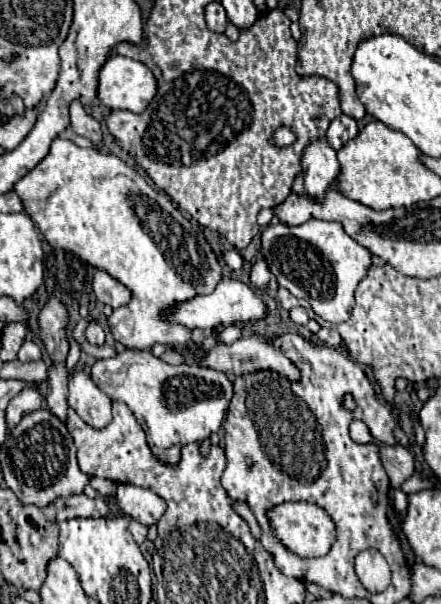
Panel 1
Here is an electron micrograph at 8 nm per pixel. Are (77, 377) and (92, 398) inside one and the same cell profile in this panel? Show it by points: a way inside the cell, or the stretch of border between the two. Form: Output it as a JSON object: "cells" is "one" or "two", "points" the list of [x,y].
{"cells":"one","points":[[83,388]]}

